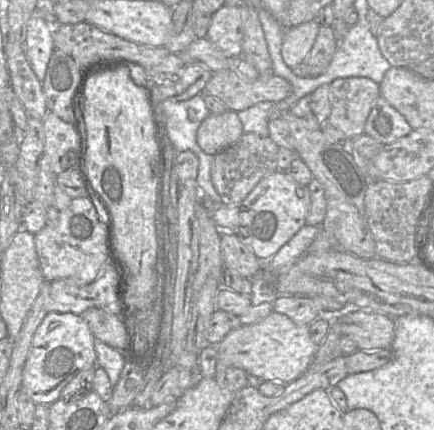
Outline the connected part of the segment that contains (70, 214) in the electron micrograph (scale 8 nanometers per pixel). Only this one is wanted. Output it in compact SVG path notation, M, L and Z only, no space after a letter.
M73 198L58 219L34 235L40 268L46 282L71 279L77 285L87 285L101 277L107 267L105 224L100 222L90 198Z

